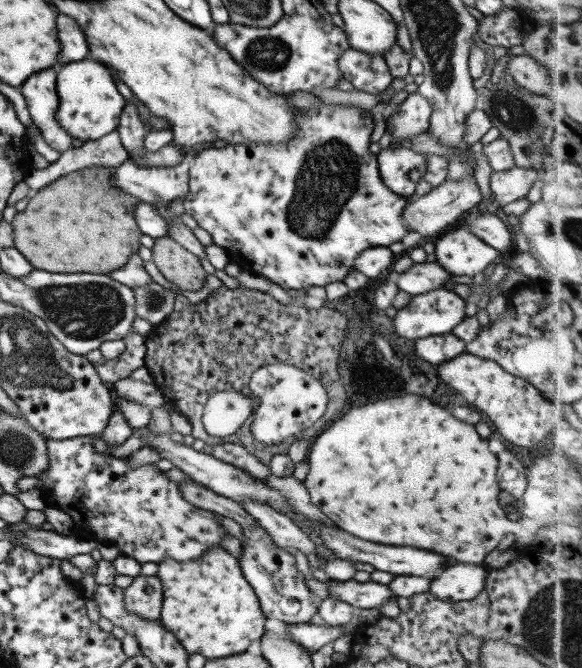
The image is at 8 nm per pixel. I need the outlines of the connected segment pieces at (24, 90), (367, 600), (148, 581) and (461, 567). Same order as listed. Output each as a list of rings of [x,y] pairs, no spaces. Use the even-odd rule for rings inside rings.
[[[51,68],[34,72],[17,90],[22,94],[31,121],[51,149],[63,153],[73,148],[73,138],[57,124],[55,111],[59,100],[55,91],[56,72]]]
[[[330,579],[325,583],[329,597],[337,597],[337,599],[351,604],[355,610],[377,609],[383,602],[397,597],[386,584],[377,584],[371,580],[360,583],[353,579],[347,581]]]
[[[135,576],[122,592],[125,610],[145,620],[160,617],[161,584],[156,576]]]
[[[455,564],[431,582],[429,593],[441,600],[474,602],[482,599],[488,569],[483,564]]]

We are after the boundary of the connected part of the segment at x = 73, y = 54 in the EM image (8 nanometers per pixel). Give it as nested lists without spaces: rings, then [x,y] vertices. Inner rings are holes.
[[[57,14],[55,16],[55,28],[57,28],[57,42],[59,42],[57,66],[87,59],[87,44],[83,40],[83,34],[77,28],[77,24],[73,24],[67,16]]]

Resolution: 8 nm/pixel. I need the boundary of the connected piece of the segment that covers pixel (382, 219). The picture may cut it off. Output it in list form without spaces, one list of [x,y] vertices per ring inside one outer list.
[[[320,103],[315,108],[299,110],[293,113],[291,120],[295,122],[295,133],[291,139],[281,141],[280,144],[262,144],[261,141],[251,141],[250,144],[226,144],[223,148],[215,148],[212,145],[201,150],[196,156],[194,165],[188,169],[188,191],[183,198],[184,212],[195,219],[197,226],[206,230],[213,243],[225,249],[231,262],[242,268],[263,276],[283,289],[307,290],[311,286],[324,287],[331,282],[341,282],[345,275],[352,269],[356,256],[367,248],[387,247],[391,242],[400,242],[401,238],[409,232],[403,222],[403,207],[409,203],[409,197],[393,194],[379,178],[376,156],[370,154],[369,136],[373,128],[373,120],[368,111],[354,107],[353,105]]]

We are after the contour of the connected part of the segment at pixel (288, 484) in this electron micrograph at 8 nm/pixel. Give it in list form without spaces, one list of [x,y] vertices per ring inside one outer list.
[[[269,474],[269,476],[265,476],[265,478],[261,478],[260,480],[263,481],[265,485],[277,489],[292,505],[294,512],[303,515],[306,520],[316,522],[316,524],[324,524],[324,526],[334,526],[325,515],[310,504],[304,484],[302,481],[295,479],[293,475],[277,477],[273,474]]]

